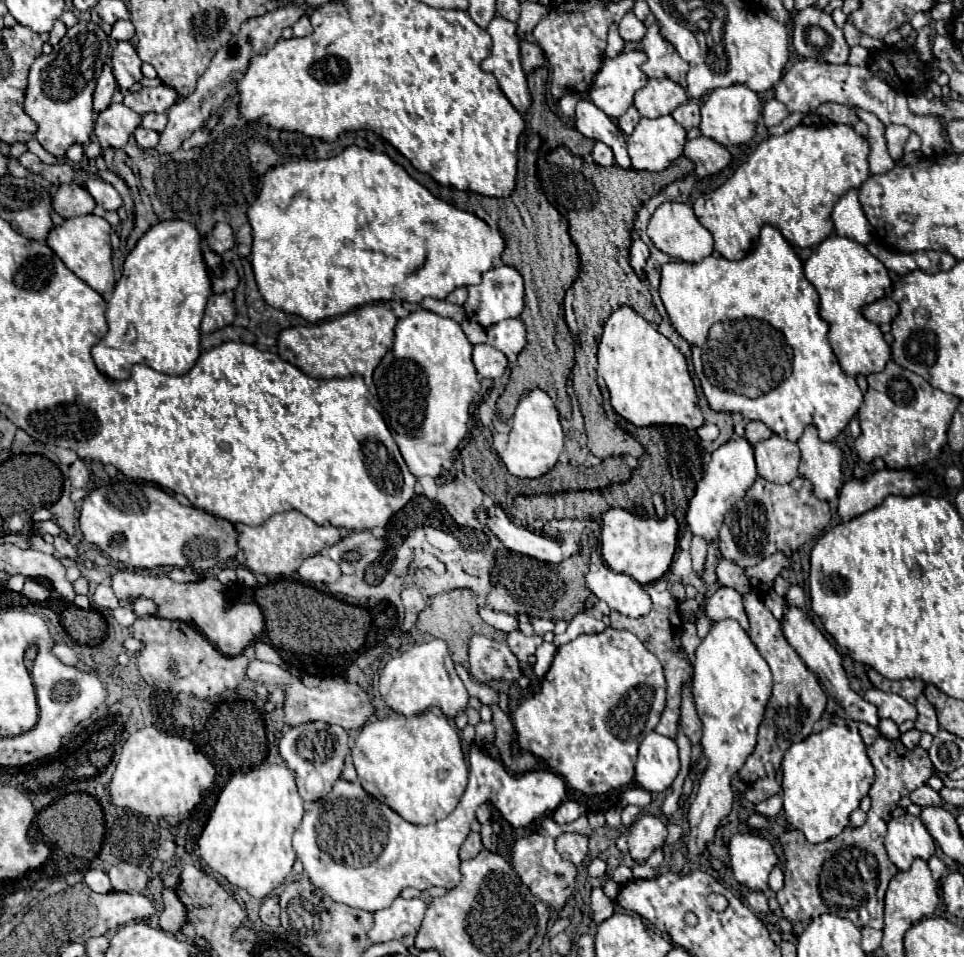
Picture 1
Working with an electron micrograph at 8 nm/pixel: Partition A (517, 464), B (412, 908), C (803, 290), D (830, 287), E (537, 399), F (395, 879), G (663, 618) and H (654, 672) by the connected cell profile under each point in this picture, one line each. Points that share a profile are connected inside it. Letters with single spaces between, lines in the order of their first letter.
A E
B
C
D
F
G
H

